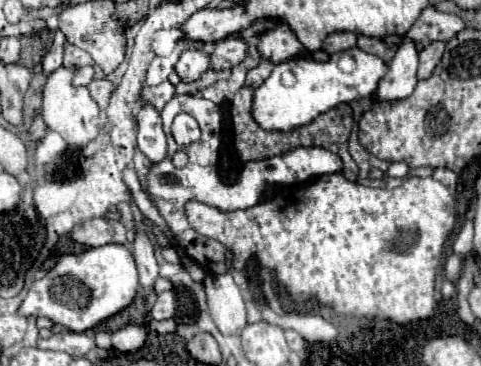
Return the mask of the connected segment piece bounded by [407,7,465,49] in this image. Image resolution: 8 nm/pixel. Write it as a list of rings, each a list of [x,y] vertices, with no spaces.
[[[427,7],[413,23],[413,27],[407,31],[407,37],[415,41],[417,49],[423,49],[431,41],[449,41],[463,27],[465,27],[465,21],[459,15],[443,13],[435,7]]]

